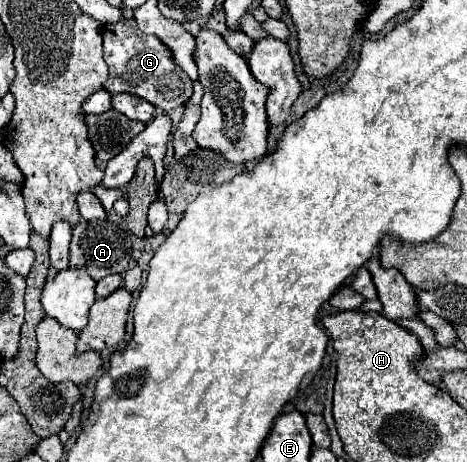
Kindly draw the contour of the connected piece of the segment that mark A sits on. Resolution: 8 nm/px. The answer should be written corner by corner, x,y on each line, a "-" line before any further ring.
80,220
78,226
72,230
70,242
70,268
84,268
88,274
98,282
108,274
124,274
130,268
132,260
132,244
130,232
122,230
112,220
104,220
104,232
100,220

